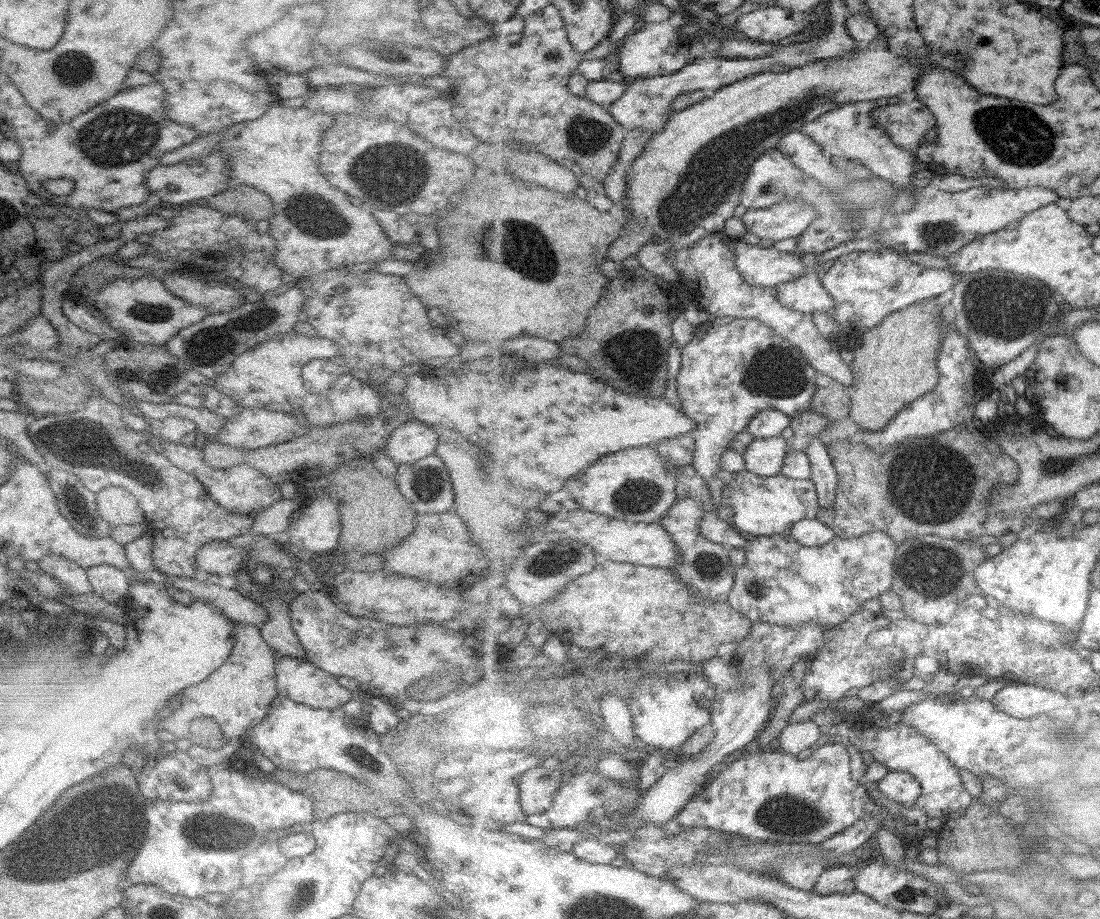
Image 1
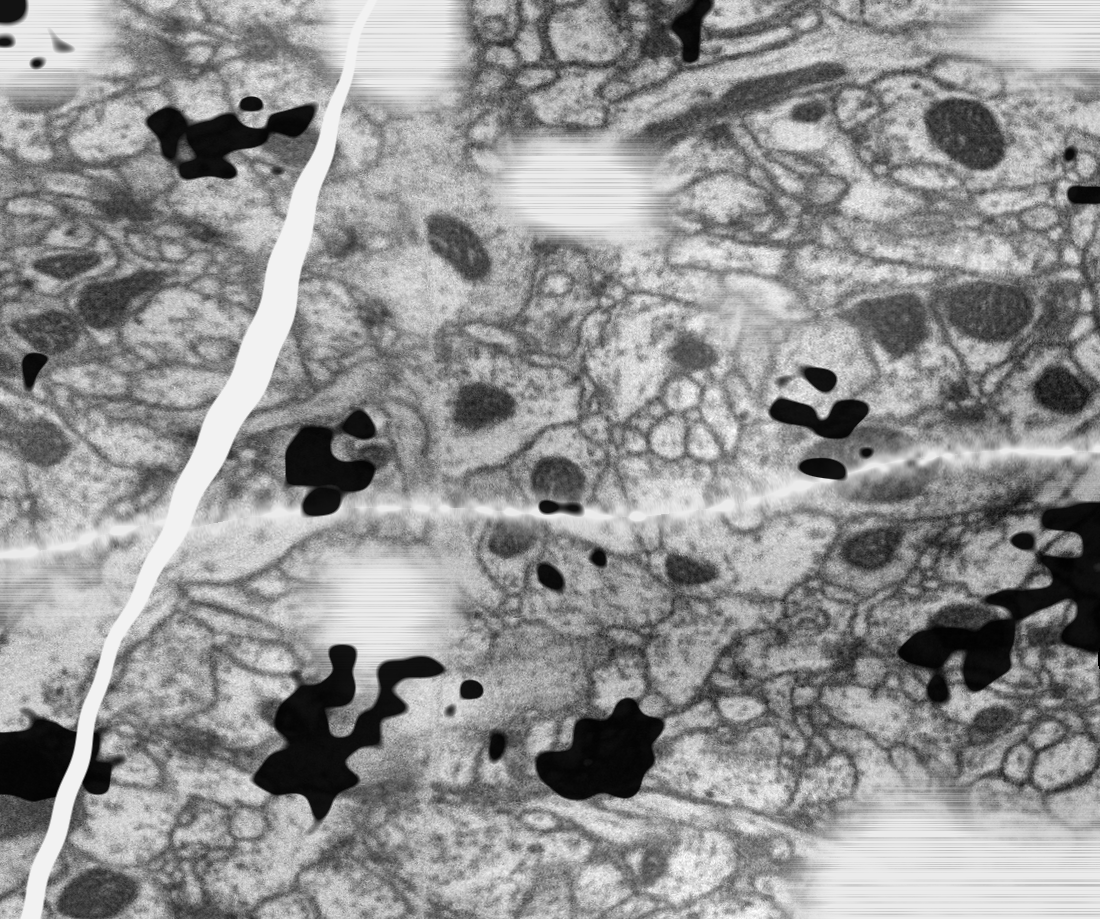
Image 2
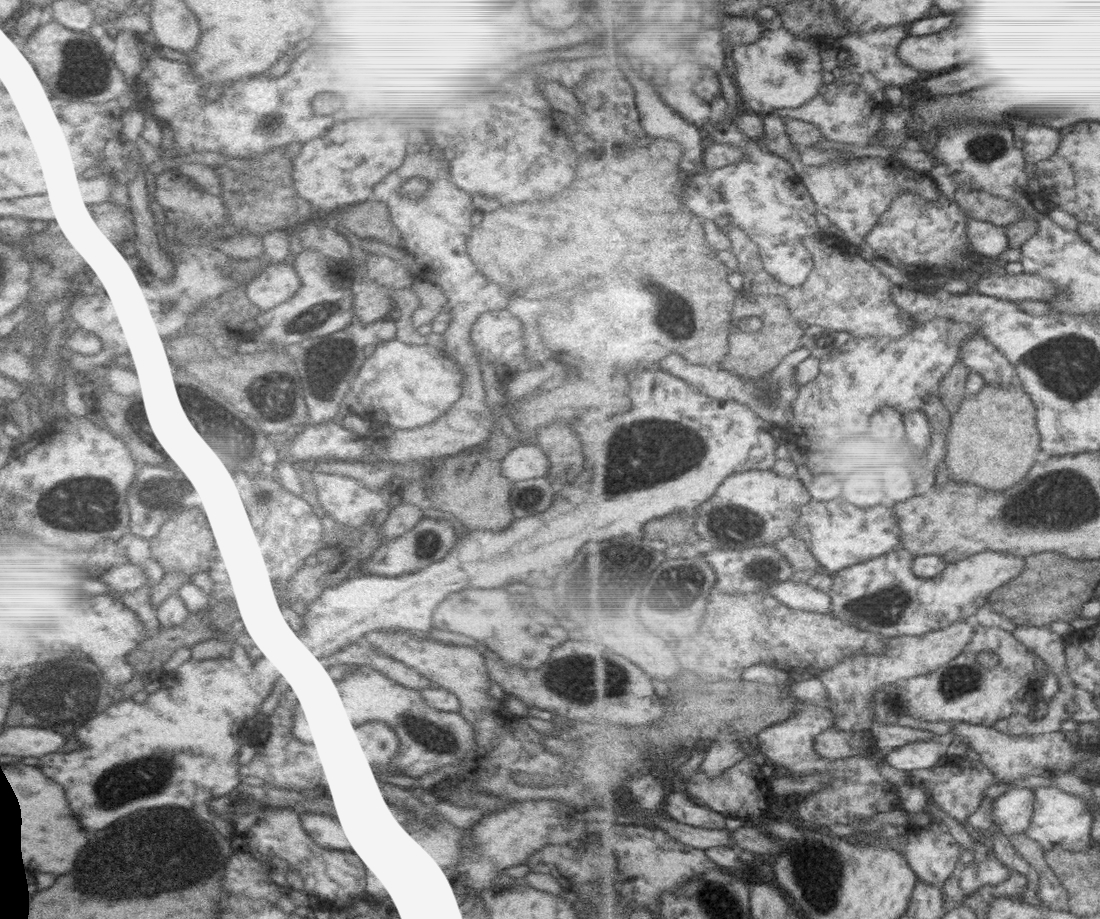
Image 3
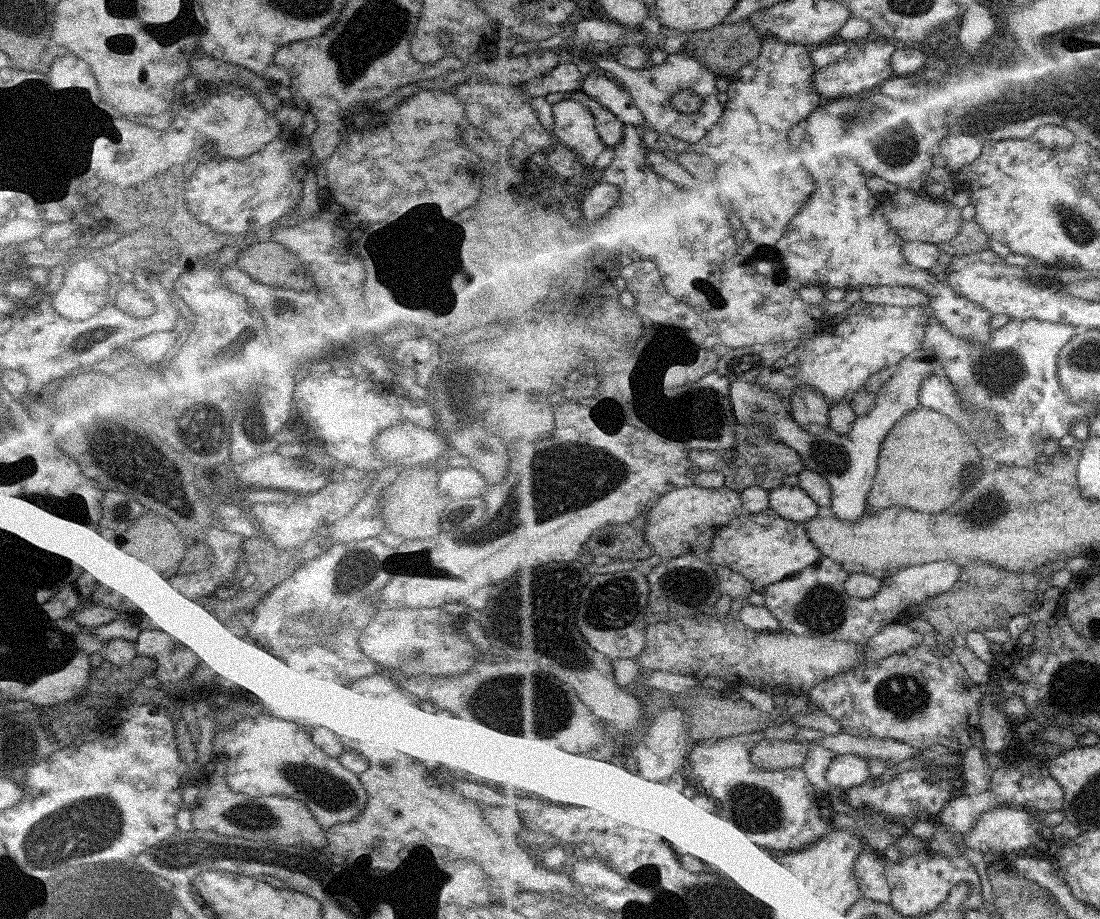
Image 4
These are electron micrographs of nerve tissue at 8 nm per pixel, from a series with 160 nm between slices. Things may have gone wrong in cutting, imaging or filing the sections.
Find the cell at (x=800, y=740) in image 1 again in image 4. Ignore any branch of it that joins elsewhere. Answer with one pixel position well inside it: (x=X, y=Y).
(x=847, y=771)

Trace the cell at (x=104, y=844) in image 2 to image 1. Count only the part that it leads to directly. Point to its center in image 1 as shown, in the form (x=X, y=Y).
(x=186, y=850)

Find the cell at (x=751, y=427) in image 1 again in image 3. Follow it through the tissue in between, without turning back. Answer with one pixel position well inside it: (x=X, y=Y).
(x=888, y=428)

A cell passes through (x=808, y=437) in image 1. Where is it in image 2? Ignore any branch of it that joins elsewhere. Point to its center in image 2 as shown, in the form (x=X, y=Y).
(x=746, y=402)

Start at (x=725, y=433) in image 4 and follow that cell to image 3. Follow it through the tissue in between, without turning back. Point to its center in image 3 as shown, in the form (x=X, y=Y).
(x=773, y=397)

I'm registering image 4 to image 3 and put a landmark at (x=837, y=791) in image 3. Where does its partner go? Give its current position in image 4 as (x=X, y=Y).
(x=765, y=809)

